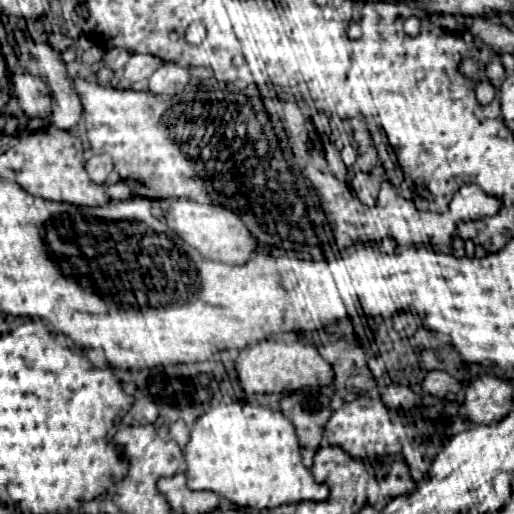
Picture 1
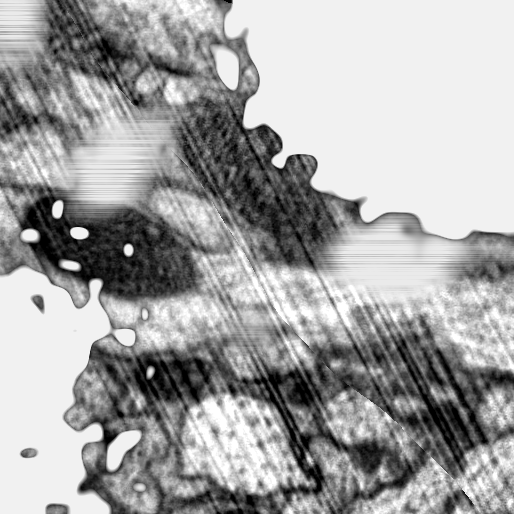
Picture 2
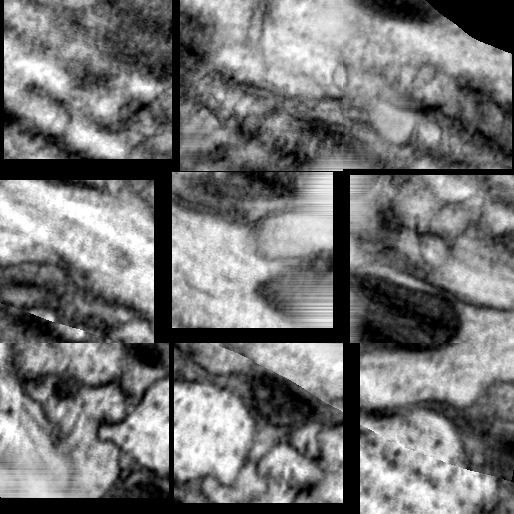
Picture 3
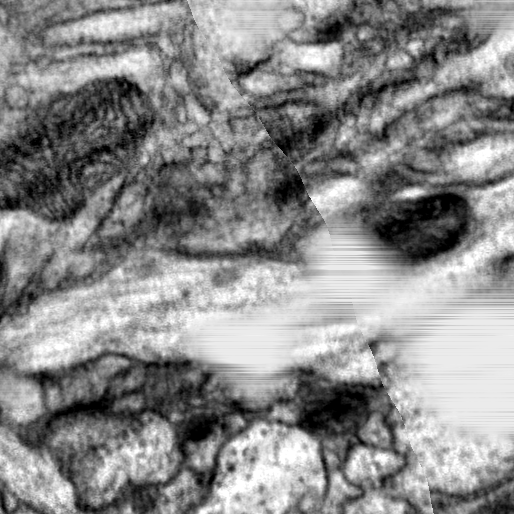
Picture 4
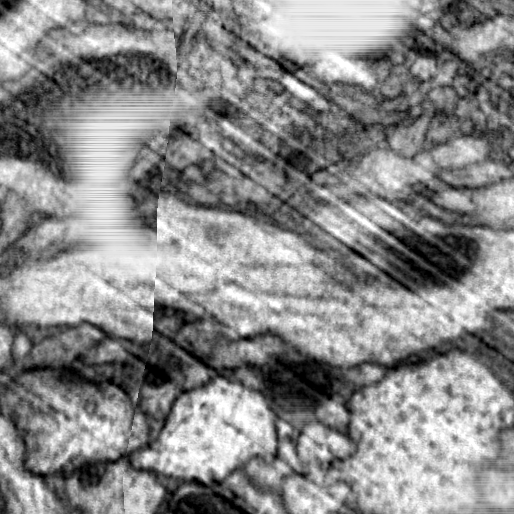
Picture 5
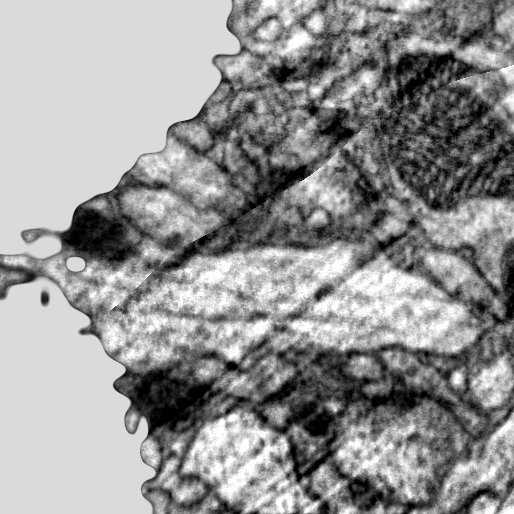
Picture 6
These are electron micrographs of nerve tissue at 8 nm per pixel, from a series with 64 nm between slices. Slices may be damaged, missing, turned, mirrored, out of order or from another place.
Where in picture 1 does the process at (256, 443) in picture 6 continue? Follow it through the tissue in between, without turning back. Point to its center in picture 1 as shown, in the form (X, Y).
(248, 454)

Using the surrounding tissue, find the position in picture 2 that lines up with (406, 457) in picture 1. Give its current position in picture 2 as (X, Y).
(395, 445)

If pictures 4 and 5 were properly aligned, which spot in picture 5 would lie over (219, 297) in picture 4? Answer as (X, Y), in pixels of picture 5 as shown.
(208, 250)

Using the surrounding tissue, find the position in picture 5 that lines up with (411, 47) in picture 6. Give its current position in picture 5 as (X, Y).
(160, 51)

